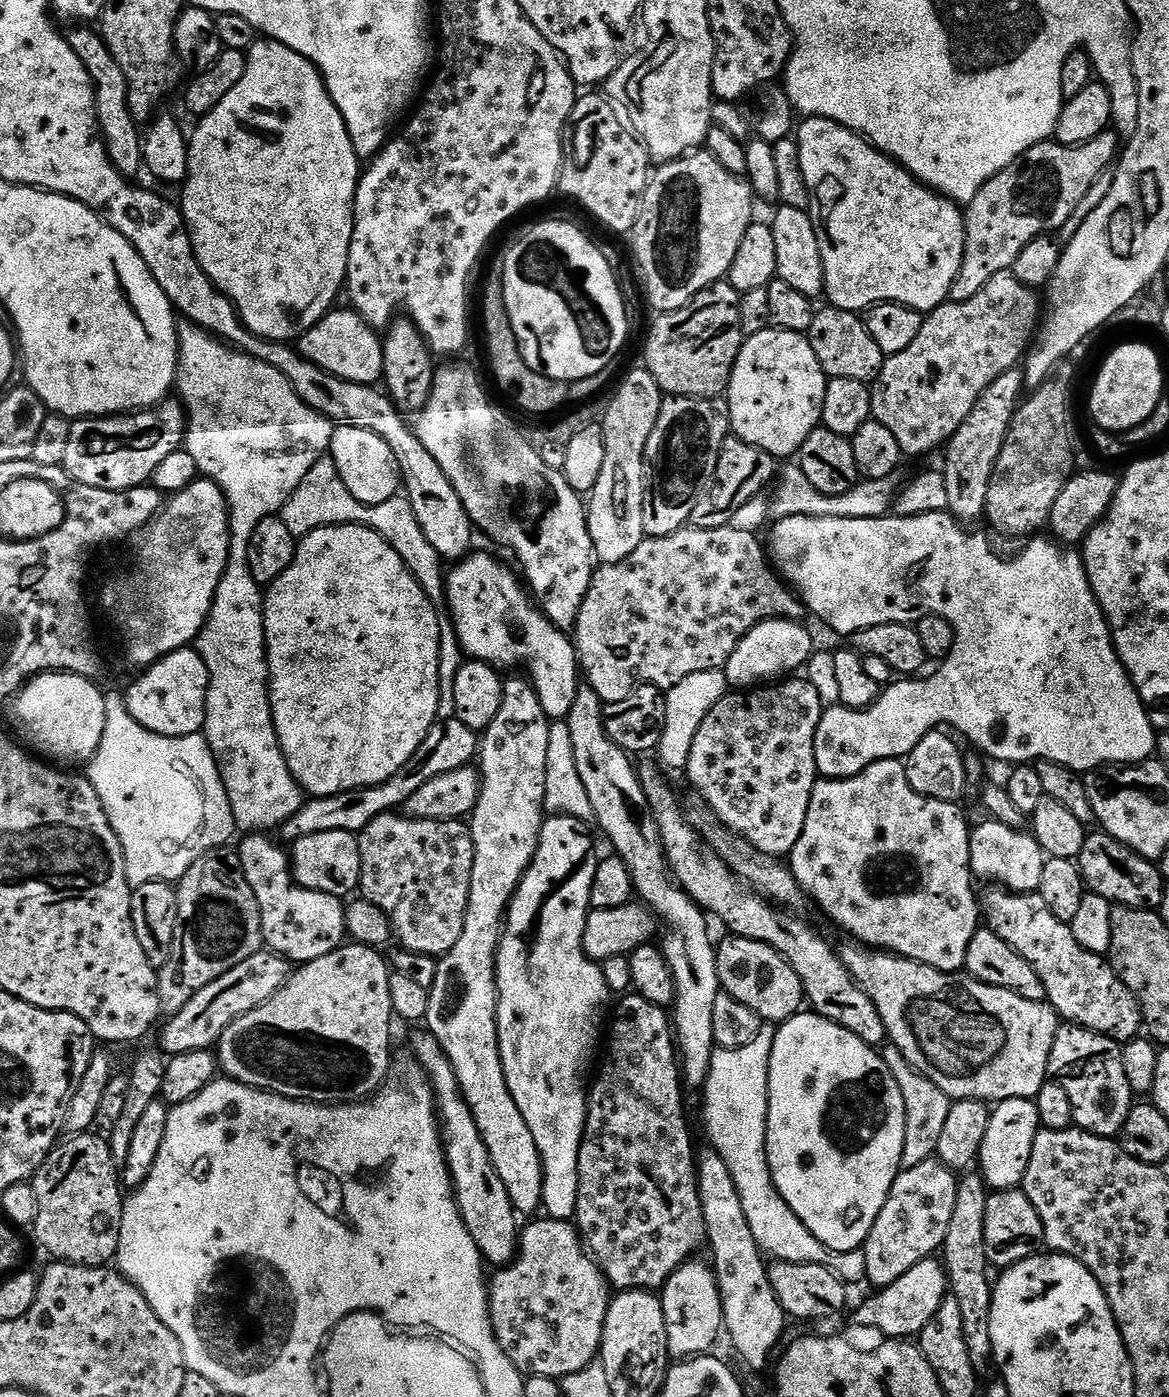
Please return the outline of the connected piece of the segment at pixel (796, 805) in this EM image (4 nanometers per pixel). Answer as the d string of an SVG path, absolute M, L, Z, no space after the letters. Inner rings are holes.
M788 678L755 690L732 690L706 714L702 726L698 726L694 746L686 749L688 780L708 803L705 804L707 811L729 832L756 849L761 857L791 857L798 838L802 838L806 810L810 810L810 798L818 779L814 742L824 710L818 690L806 678Z

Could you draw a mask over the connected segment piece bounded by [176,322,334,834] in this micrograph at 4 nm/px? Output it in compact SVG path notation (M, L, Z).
M181 323L176 333L180 339L176 388L186 413L182 448L190 454L190 458L194 458L197 473L213 480L222 490L228 503L228 525L232 535L222 582L218 582L208 620L194 641L194 647L202 662L206 662L208 671L202 735L208 739L222 786L226 786L226 798L230 798L230 810L237 829L244 834L264 834L279 829L281 824L294 818L294 814L298 814L304 805L306 793L290 774L274 726L272 699L268 696L268 650L264 646L264 592L254 574L250 574L248 547L250 538L254 538L254 530L258 530L258 522L283 513L294 490L302 486L302 478L310 474L310 466L314 466L314 462L322 459L331 449L334 424L306 406L306 402L298 398L292 383L274 370L274 366L217 340L197 324Z

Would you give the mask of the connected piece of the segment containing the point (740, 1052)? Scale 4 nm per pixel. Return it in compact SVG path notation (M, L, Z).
M762 1035L754 1038L750 1046L741 1048L716 1048L712 1053L708 1077L704 1082L704 1132L708 1135L707 1143L717 1152L730 1168L734 1178L734 1186L738 1186L738 1198L742 1198L742 1210L746 1210L746 1222L750 1222L750 1230L754 1234L754 1242L758 1242L761 1252L772 1260L785 1260L799 1264L821 1264L832 1269L845 1285L853 1286L866 1277L866 1258L863 1251L831 1252L825 1244L818 1242L810 1230L786 1206L786 1198L778 1194L774 1186L774 1178L768 1165L768 1054L769 1039Z

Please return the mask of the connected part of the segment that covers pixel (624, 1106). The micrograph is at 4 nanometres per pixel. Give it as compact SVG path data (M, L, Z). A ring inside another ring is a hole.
M628 994L616 1008L616 1021L611 1021L612 1041L607 1041L608 1061L604 1069L595 1077L588 1094L588 1121L584 1127L584 1141L580 1147L578 1158L578 1206L574 1223L580 1233L584 1247L590 1253L598 1267L604 1271L604 1277L608 1279L609 1285L616 1290L627 1290L629 1288L655 1289L663 1285L664 1281L677 1272L683 1264L688 1263L697 1255L701 1247L705 1247L708 1238L708 1227L702 1218L702 1202L698 1194L698 1178L696 1177L696 1162L698 1159L697 1149L692 1149L692 1132L688 1129L688 1116L684 1113L685 1085L682 1083L682 1068L678 1063L678 1049L674 1039L674 1025L669 1013L662 1006L654 1002L646 1002L646 998L635 994Z

